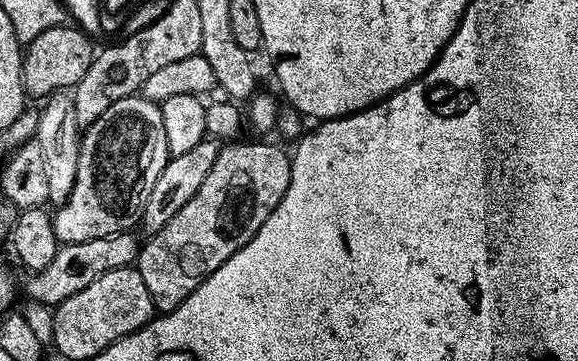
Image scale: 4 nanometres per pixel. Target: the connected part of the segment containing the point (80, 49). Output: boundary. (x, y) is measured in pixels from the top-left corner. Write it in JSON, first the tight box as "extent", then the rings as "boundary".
{"extent":[21,25,95,99],"boundary":[[[56,25],[43,31],[43,35],[39,35],[34,41],[28,42],[21,63],[21,78],[30,98],[43,99],[58,91],[72,90],[79,83],[79,79],[87,75],[87,67],[91,67],[95,56],[93,41],[88,33],[73,25],[72,29],[71,25]]]}

